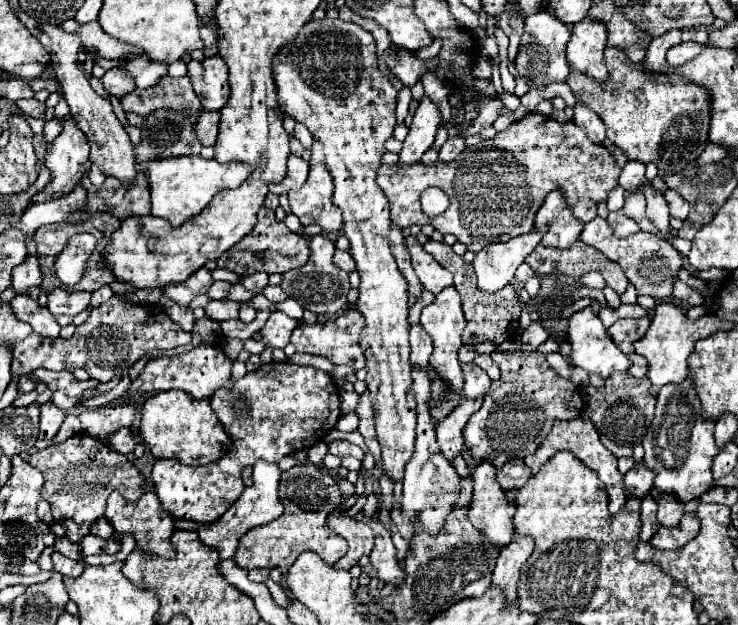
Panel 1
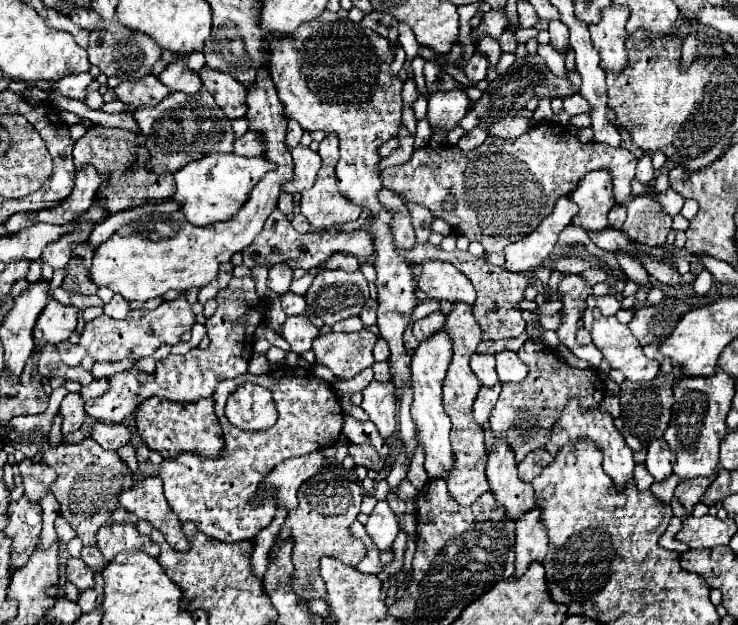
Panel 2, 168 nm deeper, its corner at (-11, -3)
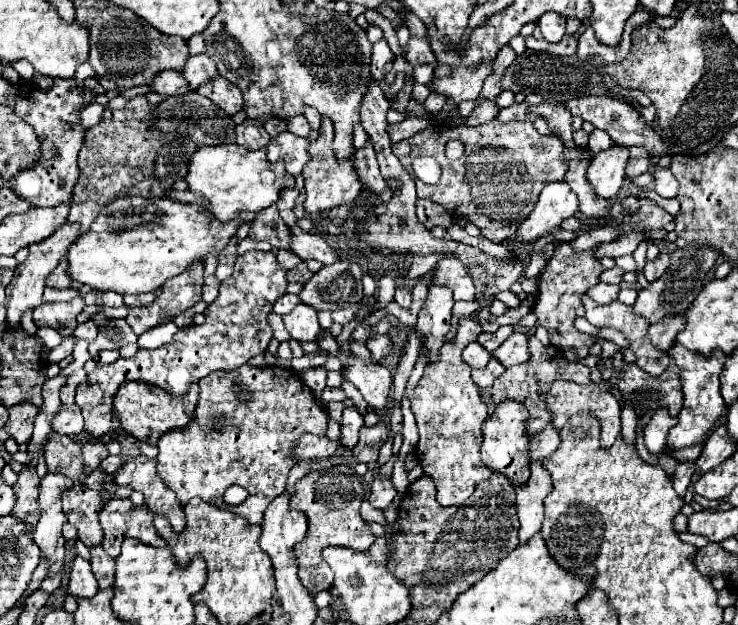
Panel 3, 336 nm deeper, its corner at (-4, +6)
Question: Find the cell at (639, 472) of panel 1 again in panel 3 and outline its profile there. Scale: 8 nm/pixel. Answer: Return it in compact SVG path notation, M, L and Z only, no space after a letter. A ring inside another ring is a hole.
M664 406L658 408L652 416L652 420L644 428L646 448L654 454L662 452L662 448L666 446L666 436L670 432L670 428L674 428L676 424L678 424L678 420L668 414L668 408L664 408Z

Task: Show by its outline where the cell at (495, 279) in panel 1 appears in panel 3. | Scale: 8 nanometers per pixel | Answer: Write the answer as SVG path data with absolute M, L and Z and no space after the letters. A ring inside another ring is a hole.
M550 182L544 186L536 208L518 228L518 238L524 242L532 242L544 234L550 234L562 220L574 216L578 212L578 196L570 190L570 186L562 182Z

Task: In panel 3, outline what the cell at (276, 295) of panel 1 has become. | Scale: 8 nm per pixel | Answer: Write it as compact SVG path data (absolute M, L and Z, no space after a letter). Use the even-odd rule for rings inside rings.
M284 294L284 296L274 304L274 312L276 312L276 314L280 314L280 316L284 316L284 314L292 312L292 310L294 310L294 306L296 306L298 302L300 302L298 294Z

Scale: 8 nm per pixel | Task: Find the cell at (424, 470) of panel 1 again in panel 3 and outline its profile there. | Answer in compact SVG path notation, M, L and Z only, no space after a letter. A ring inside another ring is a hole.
M432 282L428 288L426 302L424 302L420 316L418 316L418 324L416 324L416 330L426 336L422 352L428 352L430 362L436 360L436 356L440 354L440 348L444 344L444 336L450 330L452 306L454 306L452 290Z

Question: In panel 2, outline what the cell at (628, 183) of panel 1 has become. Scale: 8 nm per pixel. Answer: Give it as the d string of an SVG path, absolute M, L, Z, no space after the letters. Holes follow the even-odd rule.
M645 153L645 155L639 159L635 179L637 179L639 183L643 183L643 185L651 185L651 183L653 183L653 179L655 179L655 169L653 169L653 165L651 165L651 155Z

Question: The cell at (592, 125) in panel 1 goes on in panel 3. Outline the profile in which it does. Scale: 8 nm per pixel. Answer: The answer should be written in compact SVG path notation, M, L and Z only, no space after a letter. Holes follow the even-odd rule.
M594 130L590 134L590 142L588 142L588 148L592 154L596 152L602 152L602 150L608 150L612 144L612 138L606 134L606 132L600 132L600 130Z

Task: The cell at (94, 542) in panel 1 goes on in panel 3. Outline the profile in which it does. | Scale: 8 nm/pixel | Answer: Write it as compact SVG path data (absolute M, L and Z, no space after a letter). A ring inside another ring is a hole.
M130 498L108 500L98 512L98 518L104 528L102 548L112 558L120 554L120 544L124 542L124 538L136 538L142 544L156 548L166 546L152 524L154 514L146 506L134 506Z

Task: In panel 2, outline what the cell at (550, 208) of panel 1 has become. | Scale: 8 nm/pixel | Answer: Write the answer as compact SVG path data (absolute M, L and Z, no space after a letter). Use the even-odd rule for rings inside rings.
M603 171L587 173L569 199L579 207L579 213L571 221L573 227L583 227L593 233L605 229L607 213L615 205L615 201L611 201L611 177Z

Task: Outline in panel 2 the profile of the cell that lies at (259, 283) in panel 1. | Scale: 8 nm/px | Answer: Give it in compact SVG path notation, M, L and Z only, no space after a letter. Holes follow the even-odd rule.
M273 265L269 269L269 279L267 285L269 289L273 289L275 293L285 293L289 291L289 283L291 283L291 267L289 265Z

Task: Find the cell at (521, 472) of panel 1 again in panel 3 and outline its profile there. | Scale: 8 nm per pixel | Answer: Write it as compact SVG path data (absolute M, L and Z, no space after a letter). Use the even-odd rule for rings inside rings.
M548 424L544 430L532 436L530 440L530 460L544 460L560 444L560 430L554 424Z

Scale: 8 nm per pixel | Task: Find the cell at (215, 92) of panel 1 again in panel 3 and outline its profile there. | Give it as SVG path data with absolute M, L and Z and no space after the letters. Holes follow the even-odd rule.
M222 76L212 80L212 84L202 84L198 88L198 94L210 98L218 108L222 108L230 116L234 116L236 112L242 110L242 92L240 92L240 88L236 88L232 82L224 80Z

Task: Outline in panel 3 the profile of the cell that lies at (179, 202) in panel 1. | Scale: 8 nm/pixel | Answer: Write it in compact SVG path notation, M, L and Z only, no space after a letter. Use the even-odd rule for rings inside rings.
M238 144L200 148L190 160L186 182L192 192L208 198L208 212L220 222L252 222L256 212L280 200L280 190L294 188L294 176L290 176L282 164L272 166L266 158L266 148L252 152Z

